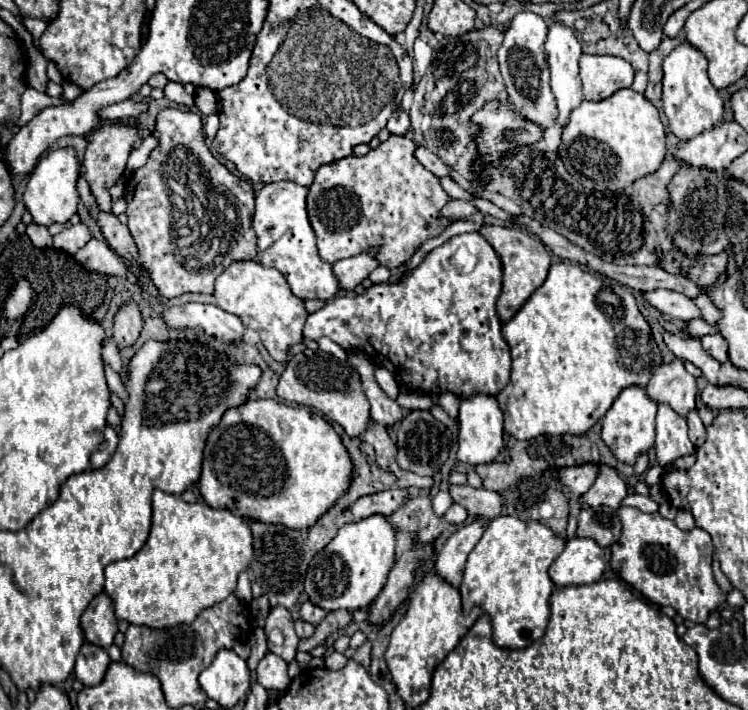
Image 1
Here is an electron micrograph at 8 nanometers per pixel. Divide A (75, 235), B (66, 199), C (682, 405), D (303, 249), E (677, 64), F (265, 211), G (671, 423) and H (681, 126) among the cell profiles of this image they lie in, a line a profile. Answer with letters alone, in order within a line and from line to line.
A
B
C
D F
E H
G

